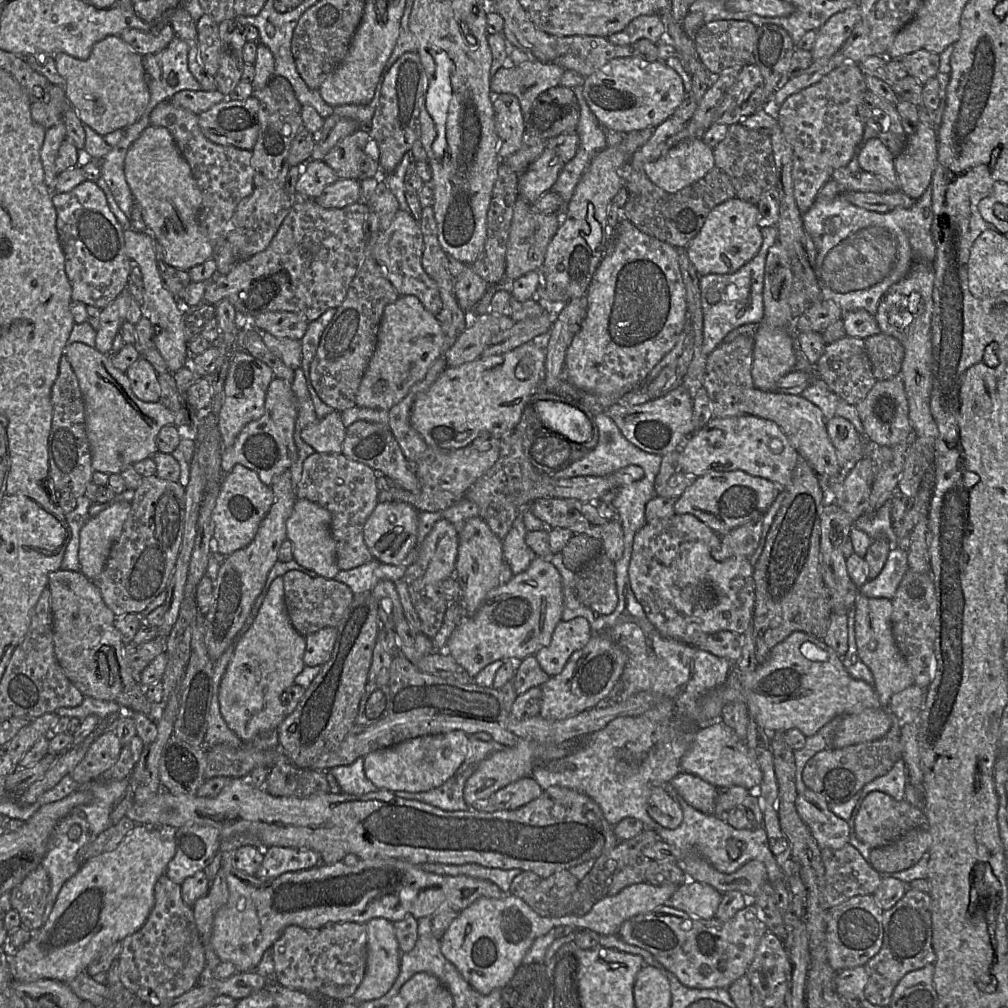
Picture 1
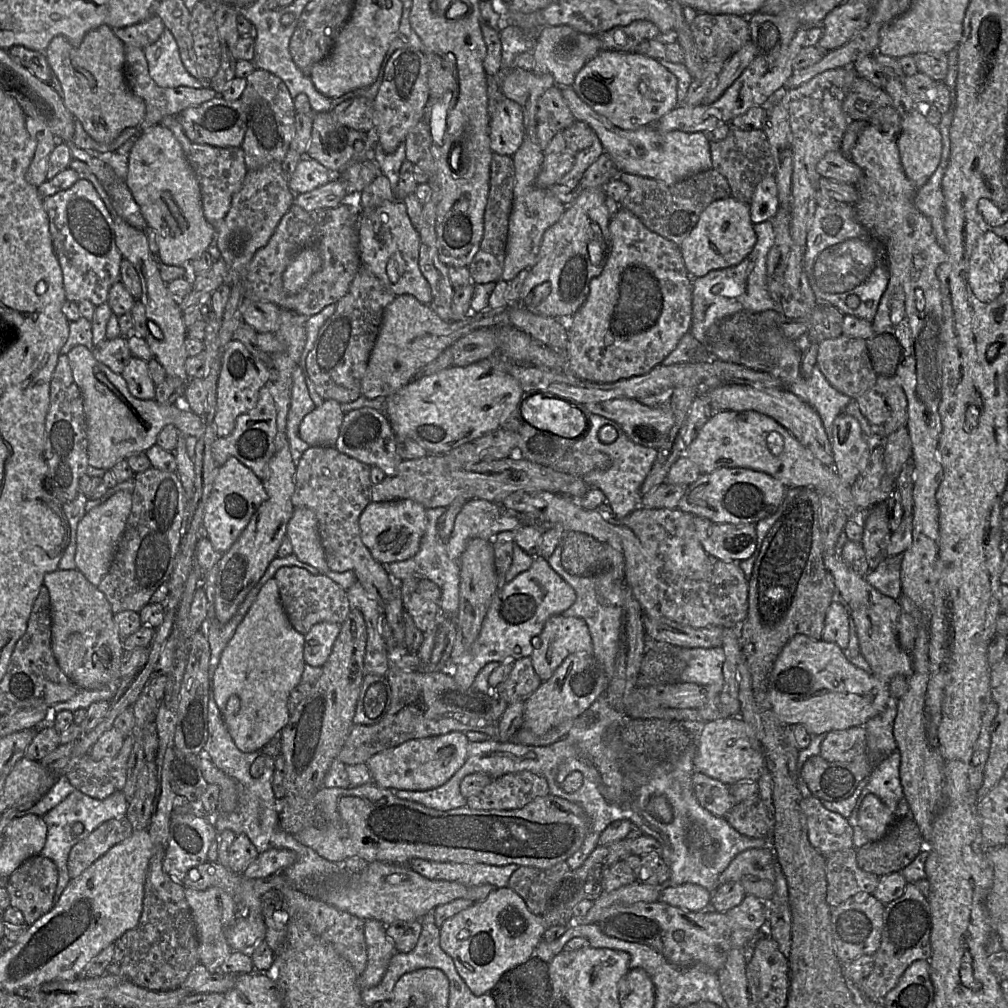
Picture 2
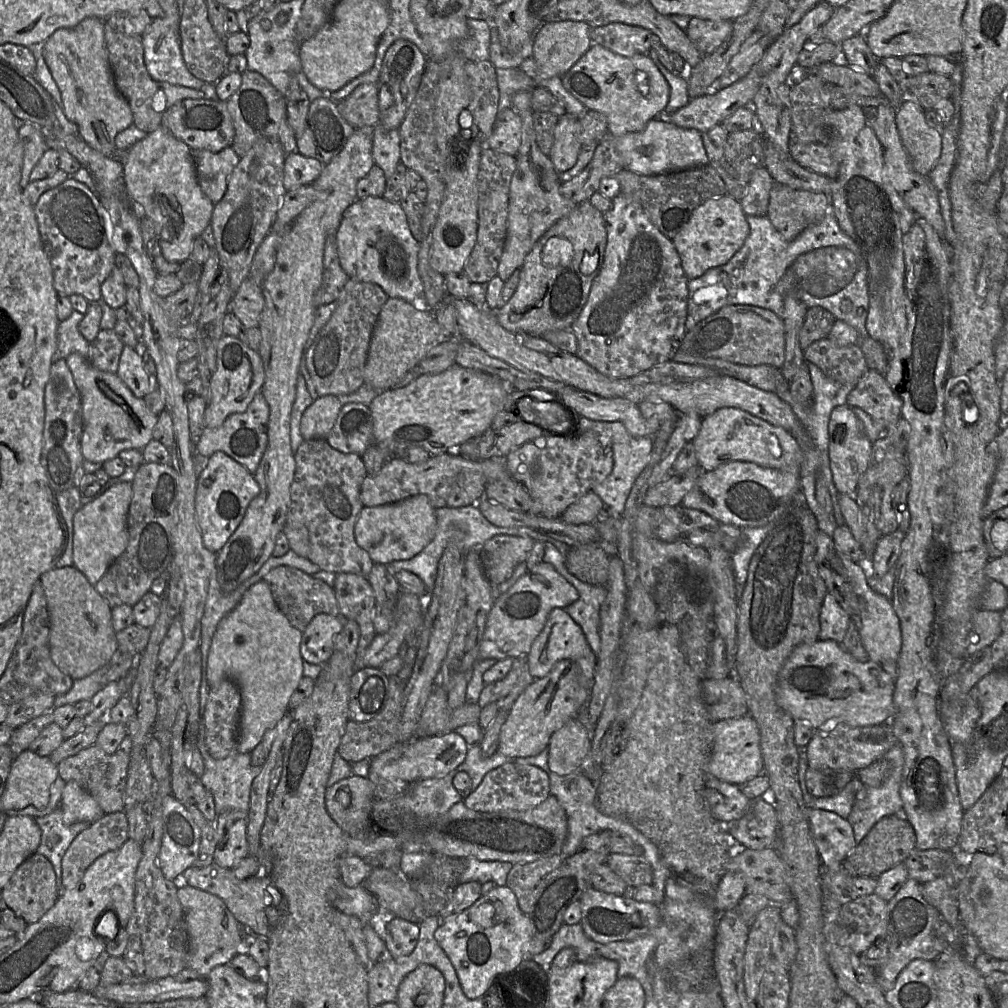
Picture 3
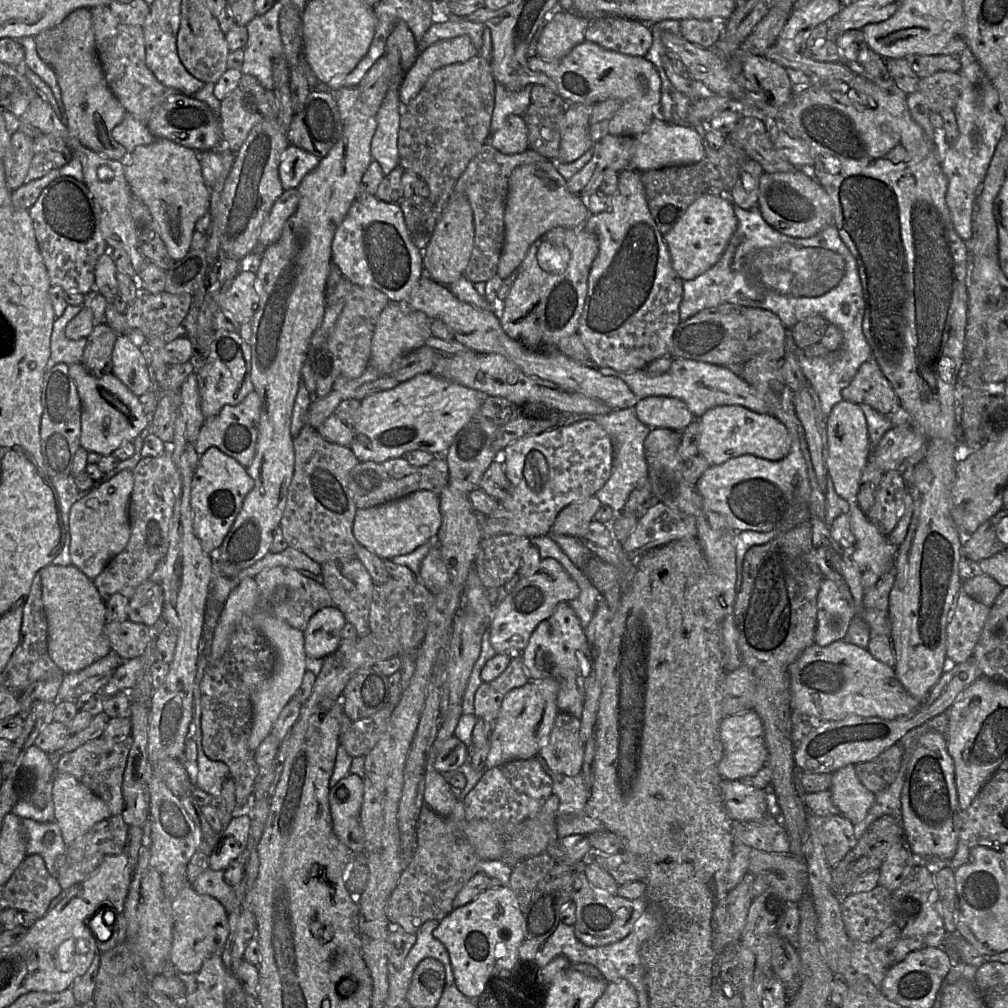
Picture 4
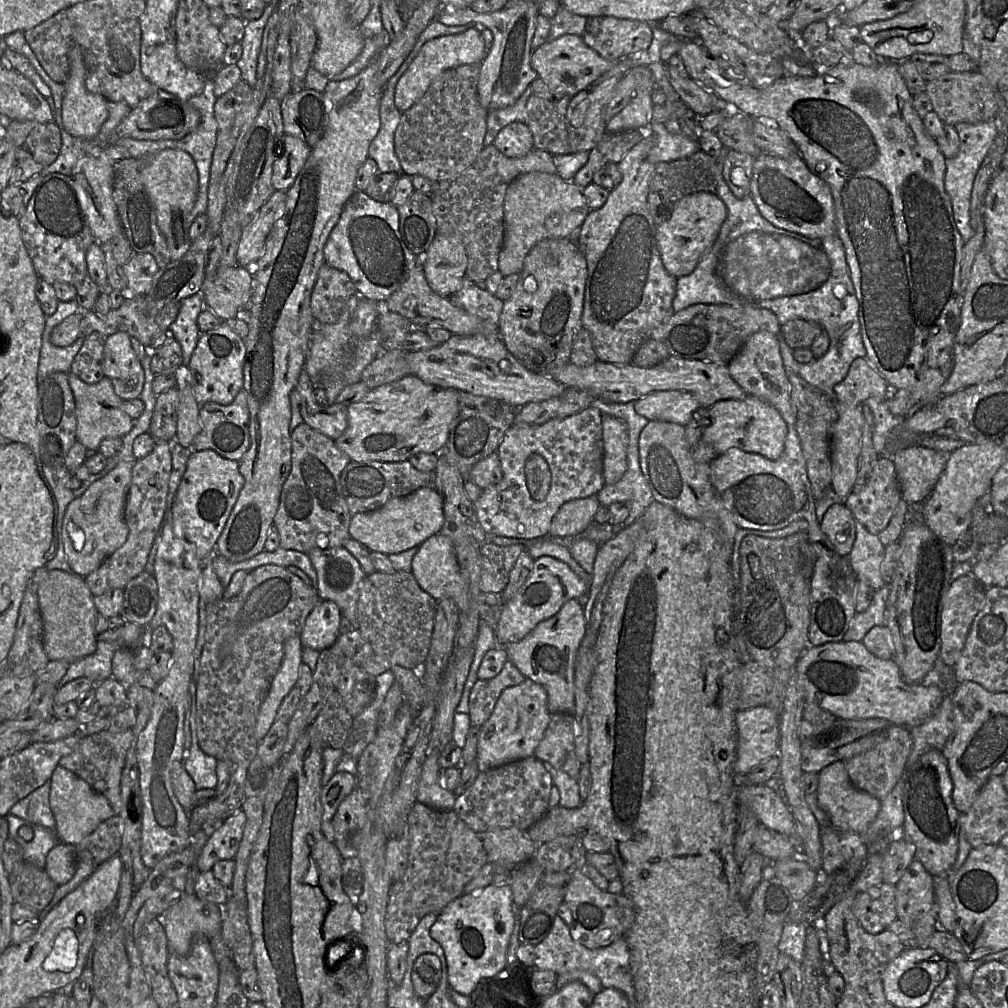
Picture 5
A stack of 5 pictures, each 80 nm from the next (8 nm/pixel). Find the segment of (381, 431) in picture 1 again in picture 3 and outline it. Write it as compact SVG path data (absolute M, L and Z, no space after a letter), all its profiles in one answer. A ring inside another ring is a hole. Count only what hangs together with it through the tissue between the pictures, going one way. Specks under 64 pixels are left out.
M347 403L342 406L326 442L343 453L360 457L375 444L373 417L369 406Z

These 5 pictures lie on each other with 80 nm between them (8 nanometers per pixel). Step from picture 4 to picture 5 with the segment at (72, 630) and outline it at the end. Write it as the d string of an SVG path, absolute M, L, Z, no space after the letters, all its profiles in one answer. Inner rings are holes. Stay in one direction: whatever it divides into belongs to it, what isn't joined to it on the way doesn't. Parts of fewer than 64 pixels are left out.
M48 570L39 584L38 599L43 622L43 648L50 660L73 663L96 651L95 626L100 613L83 577L63 570Z

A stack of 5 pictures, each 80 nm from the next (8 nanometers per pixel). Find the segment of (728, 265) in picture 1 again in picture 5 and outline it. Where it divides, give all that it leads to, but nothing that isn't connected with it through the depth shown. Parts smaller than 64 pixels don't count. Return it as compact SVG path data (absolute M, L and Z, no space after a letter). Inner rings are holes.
M696 192L680 199L671 217L656 227L657 246L667 272L675 278L692 273L716 242L726 218L727 207L715 193Z

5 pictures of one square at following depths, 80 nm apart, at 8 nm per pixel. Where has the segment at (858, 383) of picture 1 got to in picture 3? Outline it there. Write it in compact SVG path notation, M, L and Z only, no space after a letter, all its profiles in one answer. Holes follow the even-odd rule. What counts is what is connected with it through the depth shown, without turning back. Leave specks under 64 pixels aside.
M824 338L805 349L804 358L834 381L854 386L869 369L859 343L840 346Z

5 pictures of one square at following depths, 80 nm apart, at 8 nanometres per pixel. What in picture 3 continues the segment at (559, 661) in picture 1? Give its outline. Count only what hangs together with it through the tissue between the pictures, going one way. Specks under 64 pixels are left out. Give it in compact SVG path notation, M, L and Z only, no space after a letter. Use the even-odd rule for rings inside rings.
M553 608L551 610L542 631L532 642L527 658L529 672L535 680L544 678L561 660L571 660L577 663L583 676L583 686L591 692L596 655L592 651L582 628L567 614L565 609Z

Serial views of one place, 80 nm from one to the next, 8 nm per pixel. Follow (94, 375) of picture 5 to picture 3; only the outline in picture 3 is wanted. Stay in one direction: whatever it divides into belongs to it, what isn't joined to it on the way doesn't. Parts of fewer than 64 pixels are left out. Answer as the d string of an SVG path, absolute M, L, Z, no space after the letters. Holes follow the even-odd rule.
M101 329L89 343L87 358L100 371L116 373L125 344L112 329Z

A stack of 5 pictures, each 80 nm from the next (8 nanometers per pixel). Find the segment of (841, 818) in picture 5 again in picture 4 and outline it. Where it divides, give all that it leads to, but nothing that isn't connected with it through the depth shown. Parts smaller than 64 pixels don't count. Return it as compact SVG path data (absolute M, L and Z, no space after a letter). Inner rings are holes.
M847 765L833 773L830 791L834 805L853 825L865 818L875 801L875 794L858 779L854 765Z

